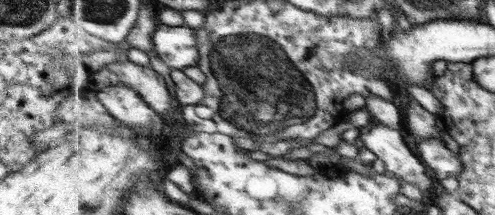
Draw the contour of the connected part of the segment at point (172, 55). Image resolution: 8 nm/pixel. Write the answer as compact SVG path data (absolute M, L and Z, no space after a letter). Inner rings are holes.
M159 24L153 36L158 56L173 70L198 66L200 50L197 48L196 31L189 27L169 27Z

